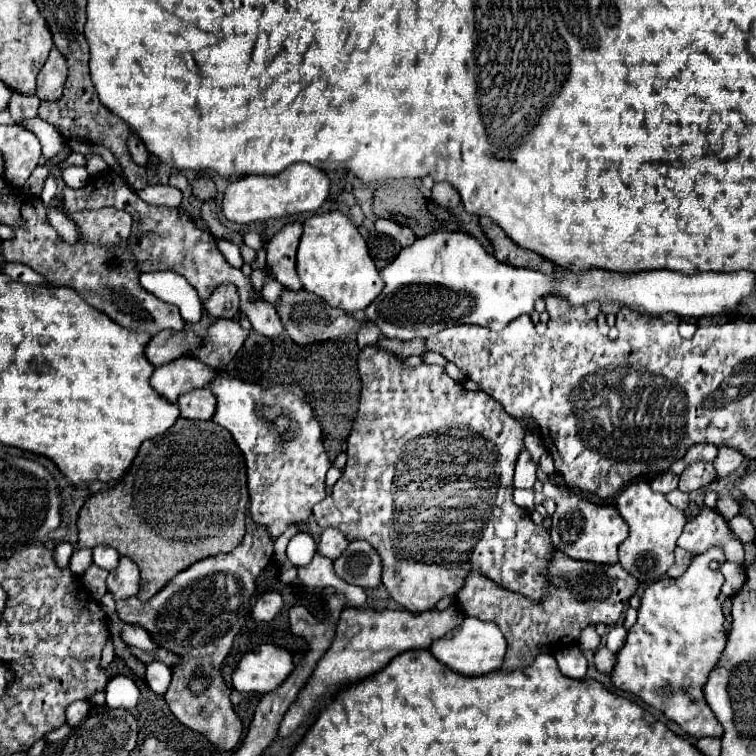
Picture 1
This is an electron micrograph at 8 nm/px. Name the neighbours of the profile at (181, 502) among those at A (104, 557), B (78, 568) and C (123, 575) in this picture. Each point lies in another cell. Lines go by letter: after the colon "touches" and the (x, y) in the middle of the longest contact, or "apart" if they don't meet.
A: touches (110, 546)
B: touches (83, 548)
C: touches (138, 571)

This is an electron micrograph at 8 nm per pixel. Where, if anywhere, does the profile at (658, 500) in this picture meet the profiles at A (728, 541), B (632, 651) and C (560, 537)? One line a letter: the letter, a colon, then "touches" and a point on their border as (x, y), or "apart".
A: touches (681, 533)
B: touches (656, 580)
C: touches (627, 527)

